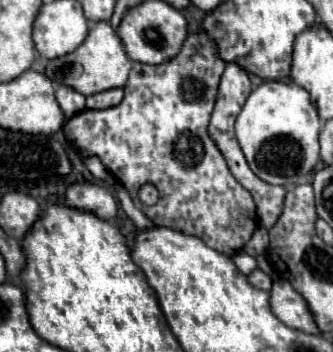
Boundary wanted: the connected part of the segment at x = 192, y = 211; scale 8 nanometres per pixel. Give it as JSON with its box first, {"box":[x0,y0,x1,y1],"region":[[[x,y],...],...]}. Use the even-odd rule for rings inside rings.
{"box":[62,33,258,257],"region":[[[206,33],[188,35],[182,51],[168,63],[144,65],[136,61],[132,65],[130,79],[124,89],[126,93],[120,105],[104,111],[84,109],[66,121],[62,131],[66,135],[66,141],[74,141],[74,145],[84,155],[98,155],[102,159],[104,167],[126,187],[134,205],[150,221],[162,227],[184,231],[188,235],[196,235],[214,251],[232,257],[242,251],[240,247],[244,247],[256,231],[258,217],[252,195],[234,179],[224,155],[208,135],[208,123],[216,103],[218,83],[224,67],[226,61],[220,57],[216,41],[212,41]],[[144,183],[154,183],[160,193],[158,203],[152,207],[146,207],[138,199],[138,189]]]}

